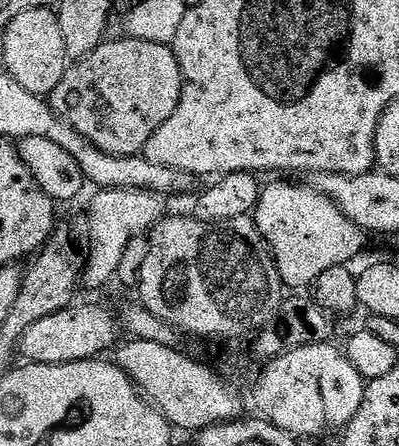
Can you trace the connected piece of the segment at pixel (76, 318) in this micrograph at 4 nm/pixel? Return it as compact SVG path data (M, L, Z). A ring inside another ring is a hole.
M80 305L75 306L69 306L66 307L65 310L59 310L57 313L50 314L49 317L42 318L41 321L37 321L36 324L31 325L29 329L25 331L25 333L22 335L22 341L20 343L20 354L24 355L24 360L27 360L28 362L32 363L39 363L39 364L69 364L69 363L75 363L77 360L87 360L87 359L94 359L98 358L99 356L102 356L103 354L106 354L107 350L110 352L120 340L119 336L119 327L121 331L121 323L118 319L118 316L115 314L113 315L112 311L101 306L101 305L83 305L79 307Z

